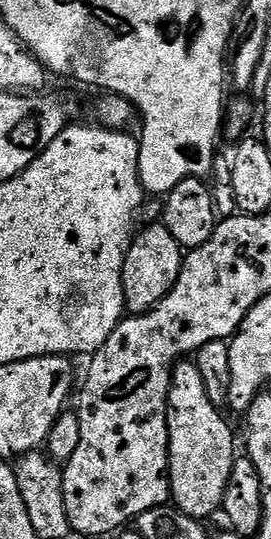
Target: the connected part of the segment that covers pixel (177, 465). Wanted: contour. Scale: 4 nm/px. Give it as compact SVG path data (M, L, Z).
M177 362L168 391L168 490L179 511L201 521L223 508L226 481L230 481L230 469L238 458L237 436L232 436L231 425L220 414L221 408L206 397L198 365Z

